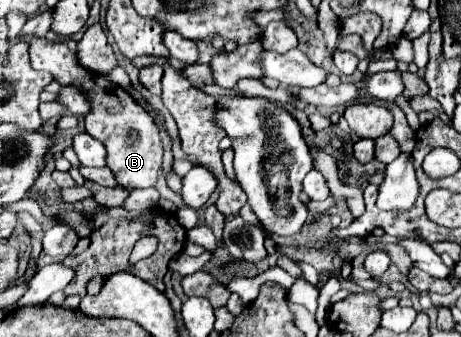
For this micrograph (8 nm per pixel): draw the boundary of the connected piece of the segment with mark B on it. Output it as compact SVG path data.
M24 38L24 42L28 42L30 46L30 63L34 69L46 70L60 84L66 84L66 86L72 84L74 88L80 88L88 96L92 110L84 118L86 132L106 146L108 168L114 172L118 186L126 190L154 186L162 170L164 150L162 150L160 132L152 122L152 118L148 116L148 112L124 88L108 82L100 74L94 74L82 68L78 64L76 54L70 52L66 44L58 40L46 40L46 38Z

